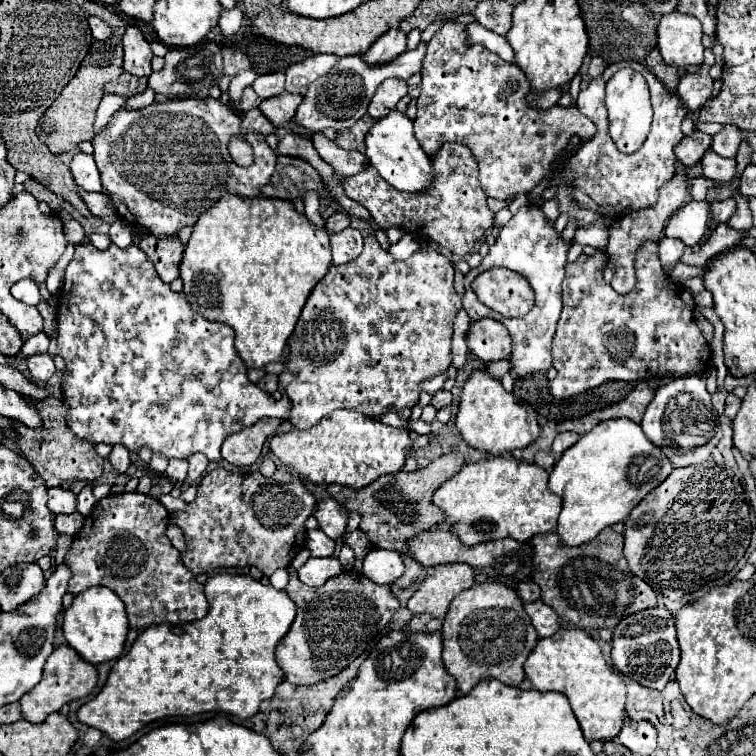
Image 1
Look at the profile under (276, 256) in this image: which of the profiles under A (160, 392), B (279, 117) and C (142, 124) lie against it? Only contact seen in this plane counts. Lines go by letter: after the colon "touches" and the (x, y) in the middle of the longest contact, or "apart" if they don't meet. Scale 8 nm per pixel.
A: touches (219, 323)
B: apart
C: touches (221, 197)

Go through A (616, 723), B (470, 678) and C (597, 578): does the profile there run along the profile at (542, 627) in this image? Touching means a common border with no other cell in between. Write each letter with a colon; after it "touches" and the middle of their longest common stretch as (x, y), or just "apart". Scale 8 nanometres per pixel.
A: touches (549, 635)
B: touches (530, 620)
C: touches (552, 608)

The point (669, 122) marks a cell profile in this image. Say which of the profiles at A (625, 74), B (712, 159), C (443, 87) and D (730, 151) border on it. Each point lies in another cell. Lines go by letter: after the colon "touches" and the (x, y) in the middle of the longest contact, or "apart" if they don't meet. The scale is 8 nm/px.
A: touches (606, 109)
B: apart
C: touches (589, 119)
D: apart

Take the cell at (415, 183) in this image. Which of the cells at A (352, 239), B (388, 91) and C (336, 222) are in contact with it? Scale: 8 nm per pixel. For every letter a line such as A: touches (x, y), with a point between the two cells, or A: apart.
A: apart
B: touches (385, 114)
C: apart

